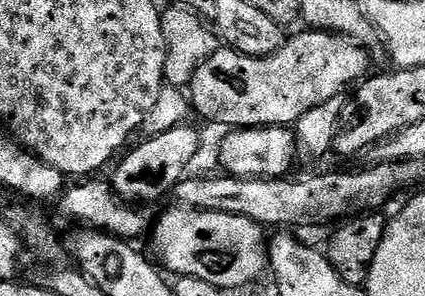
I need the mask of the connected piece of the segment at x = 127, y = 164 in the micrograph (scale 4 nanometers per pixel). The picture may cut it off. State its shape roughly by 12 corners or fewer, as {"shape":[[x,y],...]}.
{"shape":[[191,127],[144,138],[119,163],[124,201],[174,192],[199,151]]}

